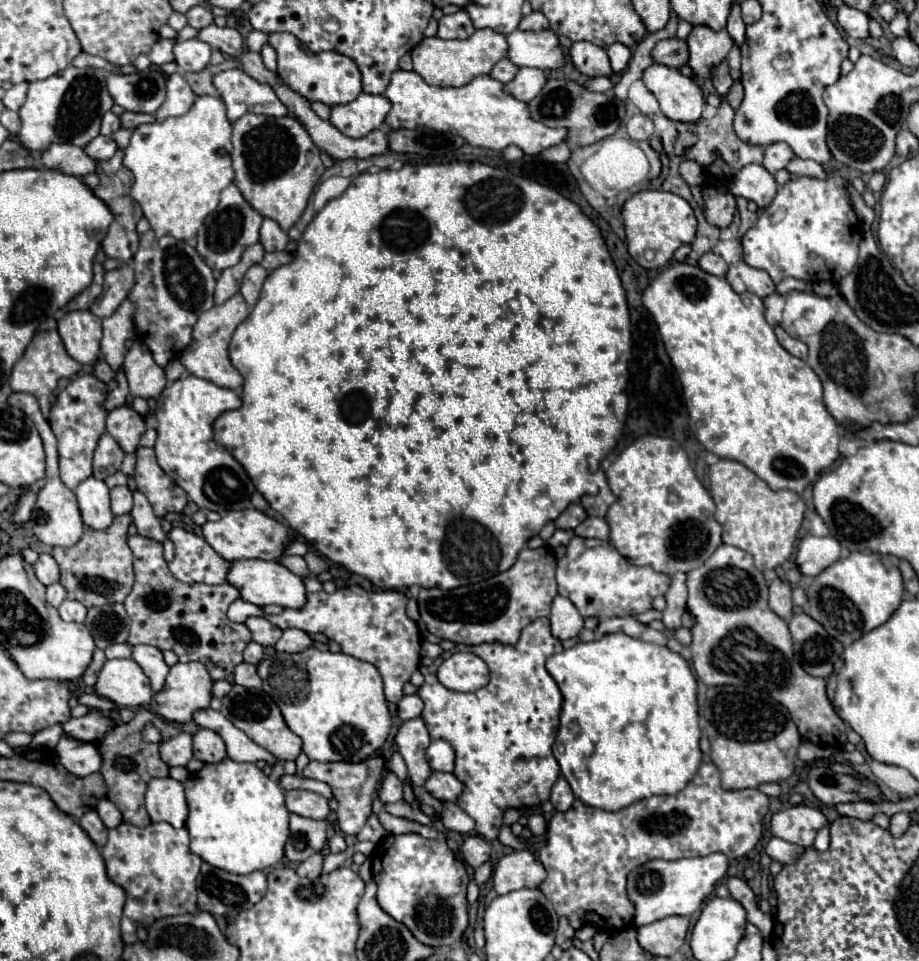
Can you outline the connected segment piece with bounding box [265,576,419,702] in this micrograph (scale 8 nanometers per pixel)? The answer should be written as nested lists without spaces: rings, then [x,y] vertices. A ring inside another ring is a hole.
[[[317,576],[305,578],[307,604],[301,610],[283,610],[277,616],[265,616],[277,628],[299,628],[307,634],[325,634],[341,646],[343,654],[371,662],[381,672],[381,660],[385,660],[385,698],[389,702],[399,702],[403,696],[403,684],[409,682],[411,674],[417,670],[419,658],[419,628],[405,614],[407,596],[402,591],[381,590],[365,592],[361,586],[339,588],[327,594],[321,588]]]

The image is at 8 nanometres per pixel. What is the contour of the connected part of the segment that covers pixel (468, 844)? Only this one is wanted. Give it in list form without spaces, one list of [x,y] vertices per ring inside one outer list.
[[[471,834],[471,836],[465,838],[465,842],[461,846],[461,852],[463,852],[467,864],[471,864],[473,868],[479,868],[483,862],[489,860],[491,848],[489,848],[489,844],[481,836]]]

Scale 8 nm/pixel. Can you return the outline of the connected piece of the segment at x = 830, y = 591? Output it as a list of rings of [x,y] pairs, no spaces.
[[[865,550],[865,553],[868,552],[876,554],[850,552],[847,558],[839,558],[835,564],[817,574],[807,588],[811,604],[809,616],[821,622],[821,626],[825,626],[825,630],[843,646],[853,644],[869,630],[885,624],[903,598],[903,578],[898,567],[903,558],[889,554],[881,556],[873,550]]]

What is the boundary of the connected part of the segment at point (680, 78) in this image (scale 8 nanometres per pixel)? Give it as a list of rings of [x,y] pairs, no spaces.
[[[651,64],[645,68],[641,80],[657,98],[661,112],[675,122],[697,122],[703,114],[703,92],[699,84],[679,70]]]

